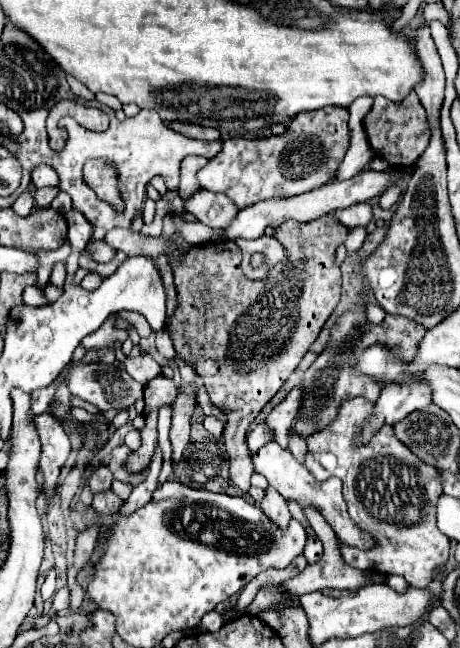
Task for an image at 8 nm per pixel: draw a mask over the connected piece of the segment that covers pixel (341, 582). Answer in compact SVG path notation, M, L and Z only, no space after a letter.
M304 509L304 513L306 513L306 517L308 517L312 529L314 529L314 533L320 537L320 541L322 541L322 545L324 545L324 555L322 555L322 559L320 559L318 563L308 565L308 567L306 567L302 573L298 573L294 579L288 579L286 583L282 583L280 589L286 591L290 597L300 597L300 595L304 595L304 593L322 591L322 589L344 589L344 591L356 591L356 589L362 587L362 585L370 585L372 581L368 581L368 579L364 577L364 571L350 567L350 565L348 565L348 563L338 555L338 551L340 551L338 537L336 537L334 531L330 529L330 525L324 523L324 519L318 515L318 511L314 511L314 509Z

